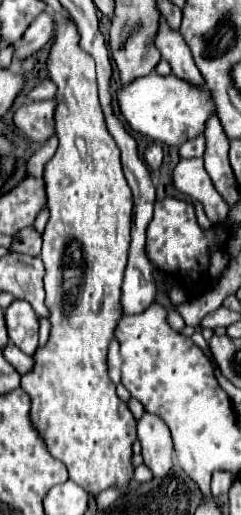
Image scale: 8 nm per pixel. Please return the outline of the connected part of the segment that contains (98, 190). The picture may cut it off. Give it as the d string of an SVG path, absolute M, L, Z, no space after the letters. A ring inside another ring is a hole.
M70 17L56 23L54 43L46 59L46 71L48 79L56 85L54 123L60 141L56 155L46 163L44 169L50 221L42 235L44 243L40 255L46 267L44 289L52 329L46 345L34 351L34 367L28 371L28 375L22 375L22 389L32 399L32 427L36 427L40 439L44 439L48 453L66 465L70 479L86 493L100 493L116 487L122 495L128 495L134 481L132 445L136 441L136 419L128 405L116 395L116 385L108 377L106 357L110 341L114 339L112 331L116 331L116 323L122 317L120 283L124 279L130 247L132 193L122 175L120 151L108 133L98 101L92 57L86 51L80 51L76 23Z

